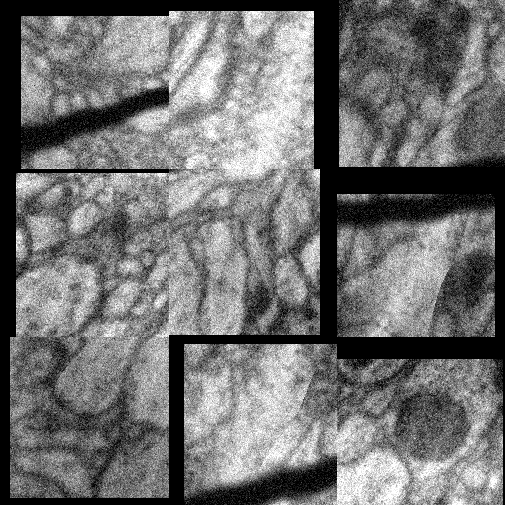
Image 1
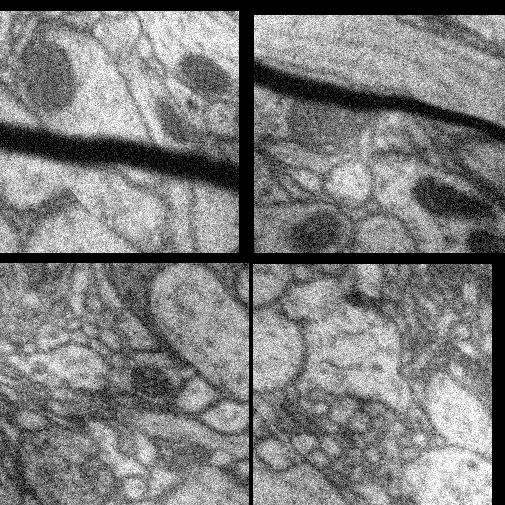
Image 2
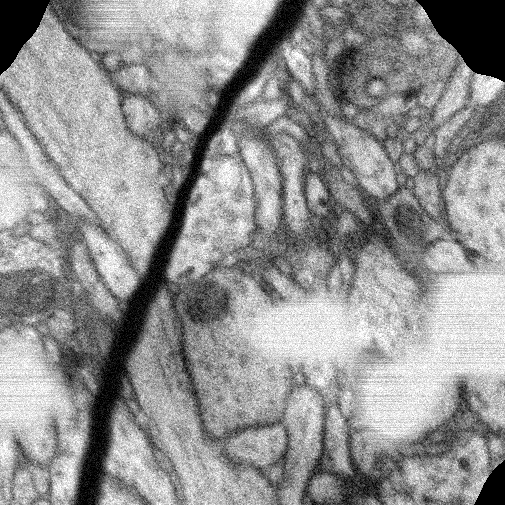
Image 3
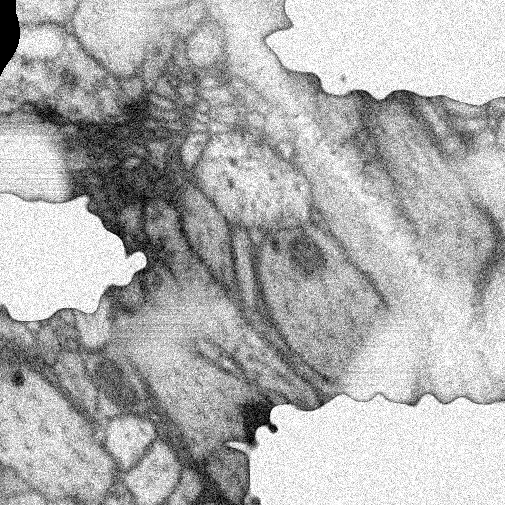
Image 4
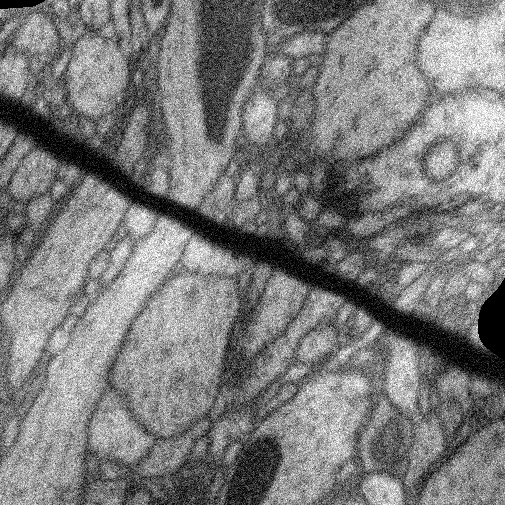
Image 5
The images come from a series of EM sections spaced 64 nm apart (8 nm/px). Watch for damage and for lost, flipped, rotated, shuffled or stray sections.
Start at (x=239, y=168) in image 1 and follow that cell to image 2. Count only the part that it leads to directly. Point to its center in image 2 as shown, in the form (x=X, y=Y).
(x=457, y=504)

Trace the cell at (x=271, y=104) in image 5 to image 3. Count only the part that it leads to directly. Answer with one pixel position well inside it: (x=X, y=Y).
(x=141, y=115)

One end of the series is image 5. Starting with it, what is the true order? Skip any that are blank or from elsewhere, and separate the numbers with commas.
5, 4, 3, 2, 1

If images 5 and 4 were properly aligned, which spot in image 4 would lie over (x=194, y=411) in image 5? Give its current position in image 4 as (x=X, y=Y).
(x=321, y=363)

